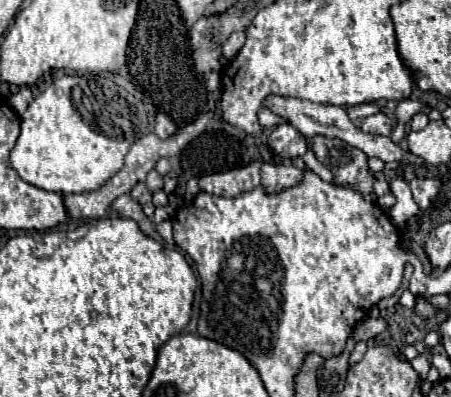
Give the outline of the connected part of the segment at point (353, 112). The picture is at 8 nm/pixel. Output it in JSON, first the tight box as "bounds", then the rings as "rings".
{"bounds":[346,103,380,127],"rings":[[[362,103],[362,105],[354,105],[354,107],[346,107],[348,111],[348,117],[350,121],[360,127],[362,121],[368,117],[368,115],[376,115],[380,111],[380,105],[378,103]]]}

